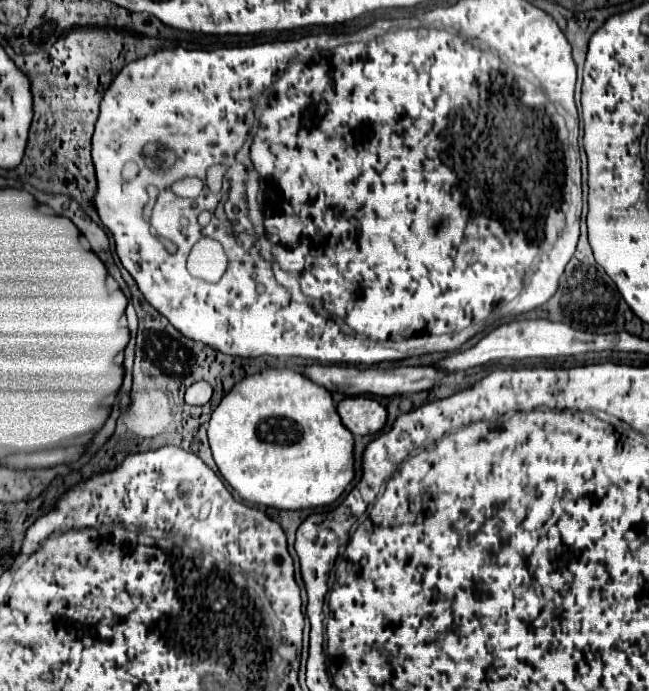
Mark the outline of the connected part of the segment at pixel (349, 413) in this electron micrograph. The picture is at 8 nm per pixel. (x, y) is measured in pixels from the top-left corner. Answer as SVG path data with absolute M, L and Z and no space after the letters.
M347 397L337 405L341 421L353 435L379 433L387 423L387 409L369 397Z

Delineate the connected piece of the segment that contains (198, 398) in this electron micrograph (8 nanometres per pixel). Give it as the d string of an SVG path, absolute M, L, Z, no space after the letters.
M197 381L185 391L185 401L189 405L205 405L211 399L211 393L213 389L207 381Z

